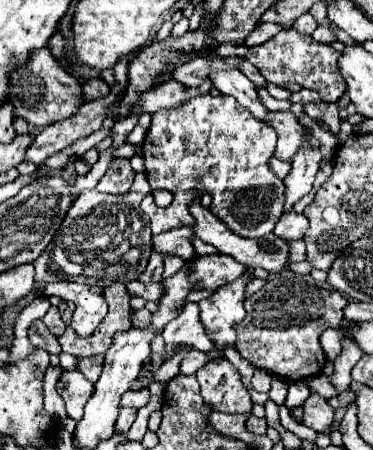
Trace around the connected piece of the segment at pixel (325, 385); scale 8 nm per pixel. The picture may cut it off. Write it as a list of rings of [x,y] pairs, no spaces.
[[[318,374],[318,376],[314,376],[314,378],[308,378],[306,384],[308,384],[314,392],[318,392],[320,396],[324,396],[324,398],[334,398],[334,396],[340,394],[340,392],[336,392],[336,388],[332,388],[330,380],[328,380],[324,374]]]

